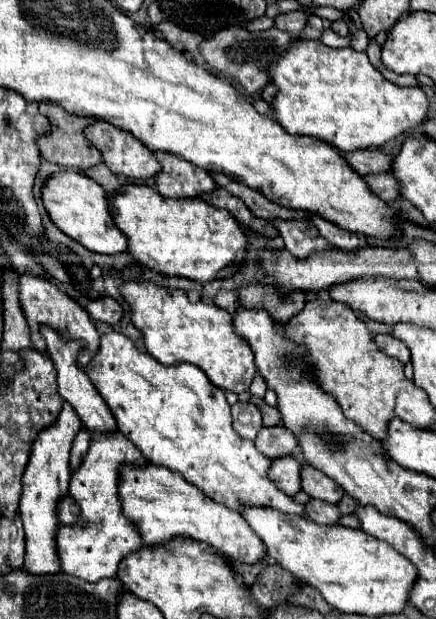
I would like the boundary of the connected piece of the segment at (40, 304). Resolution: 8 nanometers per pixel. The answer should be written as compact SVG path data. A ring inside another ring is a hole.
M20 275L20 303L22 303L24 315L28 319L28 325L32 331L32 343L34 343L36 351L46 353L46 341L40 335L40 327L46 325L46 327L52 327L54 331L58 331L64 339L74 339L74 341L84 343L84 349L76 361L78 367L86 367L92 361L92 357L96 355L98 345L100 345L100 335L98 335L94 323L90 321L90 315L86 313L86 309L82 309L66 293L56 289L50 281L46 281L42 277L34 277L34 275Z

